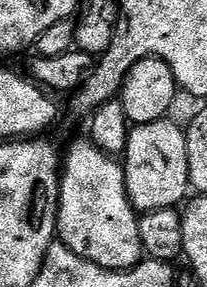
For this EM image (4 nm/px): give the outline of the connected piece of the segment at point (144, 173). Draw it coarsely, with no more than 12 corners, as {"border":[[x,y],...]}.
{"border":[[134,126],[122,166],[140,214],[188,196],[187,135]]}

